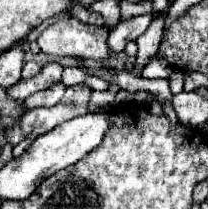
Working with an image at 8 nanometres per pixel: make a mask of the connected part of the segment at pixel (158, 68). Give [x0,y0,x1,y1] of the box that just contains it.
[142,58,172,78]

